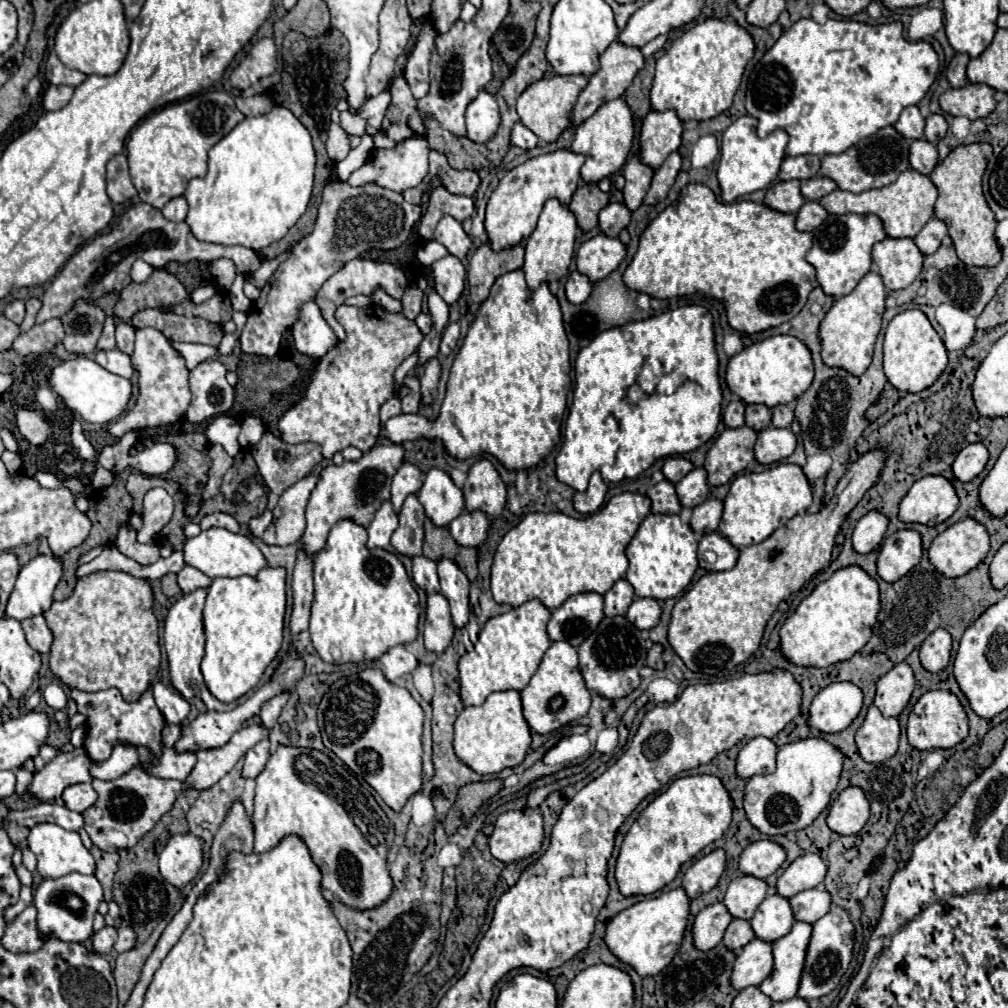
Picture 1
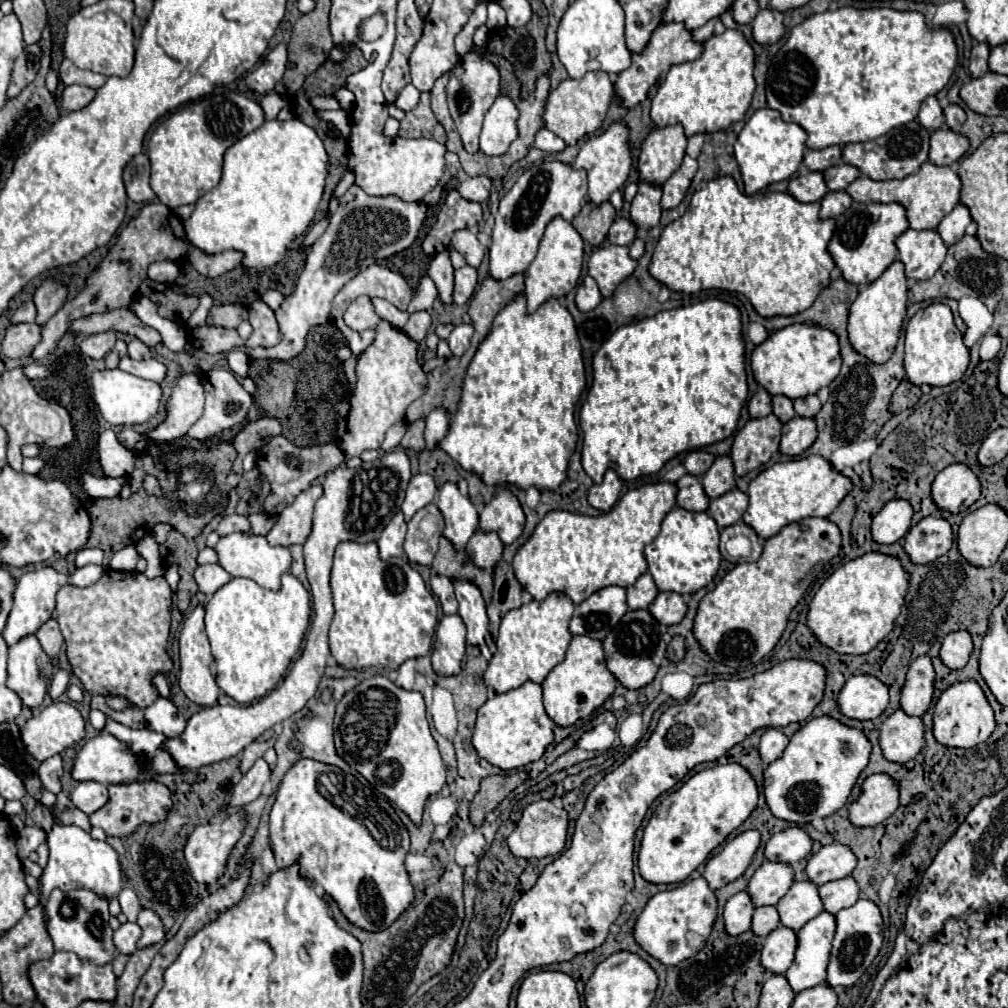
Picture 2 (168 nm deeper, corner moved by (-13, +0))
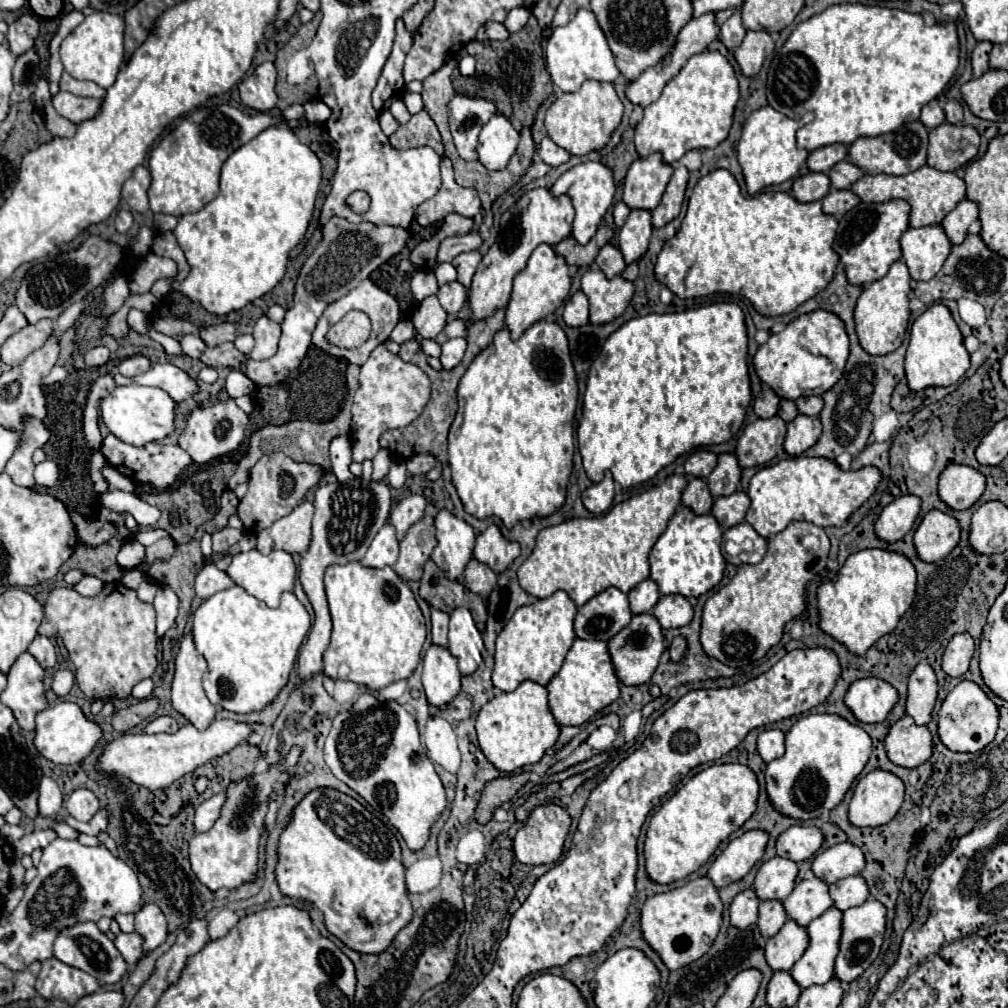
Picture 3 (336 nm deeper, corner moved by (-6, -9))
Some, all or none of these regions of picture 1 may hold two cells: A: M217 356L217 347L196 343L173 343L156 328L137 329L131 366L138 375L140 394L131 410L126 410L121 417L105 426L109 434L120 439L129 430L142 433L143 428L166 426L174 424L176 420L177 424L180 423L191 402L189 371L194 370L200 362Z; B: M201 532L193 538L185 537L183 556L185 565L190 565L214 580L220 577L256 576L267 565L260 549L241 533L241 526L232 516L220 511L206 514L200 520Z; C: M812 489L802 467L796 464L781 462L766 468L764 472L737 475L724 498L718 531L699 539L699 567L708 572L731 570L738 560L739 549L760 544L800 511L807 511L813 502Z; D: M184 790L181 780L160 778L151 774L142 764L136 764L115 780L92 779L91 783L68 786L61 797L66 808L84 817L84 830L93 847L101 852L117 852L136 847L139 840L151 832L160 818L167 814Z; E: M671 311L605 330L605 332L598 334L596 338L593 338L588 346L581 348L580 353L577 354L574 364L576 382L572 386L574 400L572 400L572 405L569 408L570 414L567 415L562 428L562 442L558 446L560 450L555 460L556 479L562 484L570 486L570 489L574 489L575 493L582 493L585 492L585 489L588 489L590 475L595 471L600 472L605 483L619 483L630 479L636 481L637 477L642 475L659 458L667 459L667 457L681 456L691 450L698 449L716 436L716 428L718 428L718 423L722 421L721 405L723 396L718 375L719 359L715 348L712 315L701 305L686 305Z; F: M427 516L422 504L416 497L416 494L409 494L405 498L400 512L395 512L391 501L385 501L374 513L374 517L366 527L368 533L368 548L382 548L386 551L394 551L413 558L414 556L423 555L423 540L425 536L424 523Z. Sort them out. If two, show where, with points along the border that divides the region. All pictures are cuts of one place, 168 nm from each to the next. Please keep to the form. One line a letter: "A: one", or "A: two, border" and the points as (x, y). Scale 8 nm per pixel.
A: two, border (173, 343), (172, 345), (184, 358), (184, 365), (189, 370)
B: two, border (201, 531), (219, 526), (225, 527), (234, 533), (240, 533)
C: two, border (716, 532), (727, 541), (738, 549)
D: two, border (91, 783), (96, 798), (93, 804), (81, 813)
E: one
F: two, border (397, 513), (398, 525), (390, 537), (390, 546), (393, 550)

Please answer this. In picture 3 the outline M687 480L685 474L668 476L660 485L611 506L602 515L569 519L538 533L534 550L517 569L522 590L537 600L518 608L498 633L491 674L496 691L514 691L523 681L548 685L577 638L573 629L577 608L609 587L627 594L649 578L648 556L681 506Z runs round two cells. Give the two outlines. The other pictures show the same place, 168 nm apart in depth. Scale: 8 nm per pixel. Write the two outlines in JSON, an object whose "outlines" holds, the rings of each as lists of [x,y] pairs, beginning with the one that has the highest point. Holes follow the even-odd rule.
{"outlines":[[[[668,476],[660,485],[630,497],[599,516],[573,518],[544,527],[536,537],[532,553],[517,569],[518,583],[525,593],[546,599],[556,591],[565,591],[582,607],[592,597],[609,587],[628,593],[650,576],[648,556],[658,537],[681,506],[687,476]]],[[[556,591],[546,599],[518,608],[503,625],[495,641],[495,652],[492,654],[495,665],[491,682],[496,691],[514,691],[523,681],[548,685],[560,671],[568,650],[577,638],[573,629],[576,613],[576,604],[565,591]]]]}

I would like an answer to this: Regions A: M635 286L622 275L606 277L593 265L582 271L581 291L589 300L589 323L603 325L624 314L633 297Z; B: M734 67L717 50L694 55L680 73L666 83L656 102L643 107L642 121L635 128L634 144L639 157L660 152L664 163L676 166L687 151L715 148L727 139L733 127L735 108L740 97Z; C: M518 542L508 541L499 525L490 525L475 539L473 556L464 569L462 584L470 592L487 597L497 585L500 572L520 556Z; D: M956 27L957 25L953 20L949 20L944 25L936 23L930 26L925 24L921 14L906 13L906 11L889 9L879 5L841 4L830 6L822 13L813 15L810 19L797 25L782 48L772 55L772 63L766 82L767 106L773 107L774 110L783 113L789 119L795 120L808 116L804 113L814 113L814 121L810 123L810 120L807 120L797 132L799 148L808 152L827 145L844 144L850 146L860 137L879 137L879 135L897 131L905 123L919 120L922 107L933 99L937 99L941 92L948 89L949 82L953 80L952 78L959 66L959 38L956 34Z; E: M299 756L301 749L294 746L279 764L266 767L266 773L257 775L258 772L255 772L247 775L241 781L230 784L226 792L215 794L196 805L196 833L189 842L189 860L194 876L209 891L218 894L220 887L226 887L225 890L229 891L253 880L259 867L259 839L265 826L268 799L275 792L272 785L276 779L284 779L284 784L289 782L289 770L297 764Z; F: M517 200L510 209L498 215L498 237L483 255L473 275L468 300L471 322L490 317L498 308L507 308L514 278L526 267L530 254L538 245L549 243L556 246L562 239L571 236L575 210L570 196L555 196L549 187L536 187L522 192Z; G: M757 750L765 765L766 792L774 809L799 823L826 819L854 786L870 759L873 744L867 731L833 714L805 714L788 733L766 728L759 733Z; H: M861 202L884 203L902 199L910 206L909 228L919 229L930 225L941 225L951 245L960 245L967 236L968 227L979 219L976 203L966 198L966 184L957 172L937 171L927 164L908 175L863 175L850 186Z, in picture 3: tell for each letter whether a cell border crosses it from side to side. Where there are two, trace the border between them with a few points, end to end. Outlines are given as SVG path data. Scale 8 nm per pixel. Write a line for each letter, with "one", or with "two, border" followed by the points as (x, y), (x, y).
A: one
B: one
C: two, border (473, 556), (488, 564), (498, 574)
D: one
E: two, border (226, 792), (226, 800), (220, 815), (209, 828), (196, 832)
F: one
G: two, border (785, 734), (784, 751), (778, 758), (774, 758), (765, 765)
H: two, border (964, 197), (941, 221), (941, 224)

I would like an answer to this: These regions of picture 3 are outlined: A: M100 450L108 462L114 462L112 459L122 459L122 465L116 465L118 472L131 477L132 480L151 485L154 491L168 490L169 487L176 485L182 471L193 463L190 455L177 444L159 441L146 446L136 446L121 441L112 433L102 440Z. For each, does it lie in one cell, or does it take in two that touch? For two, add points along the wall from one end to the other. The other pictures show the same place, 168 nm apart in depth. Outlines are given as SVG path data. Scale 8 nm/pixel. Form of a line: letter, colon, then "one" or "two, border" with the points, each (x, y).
A: one

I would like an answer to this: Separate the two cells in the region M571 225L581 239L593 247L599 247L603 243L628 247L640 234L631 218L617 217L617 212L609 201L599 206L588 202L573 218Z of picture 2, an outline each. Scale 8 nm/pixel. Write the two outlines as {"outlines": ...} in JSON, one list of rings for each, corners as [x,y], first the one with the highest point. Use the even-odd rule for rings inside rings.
{"outlines":[[[[609,201],[599,206],[588,202],[573,218],[571,225],[584,242],[589,242],[593,247],[599,247],[606,243],[607,233],[616,218],[617,212]]],[[[617,217],[609,228],[606,243],[628,247],[639,234],[631,218]]]]}

